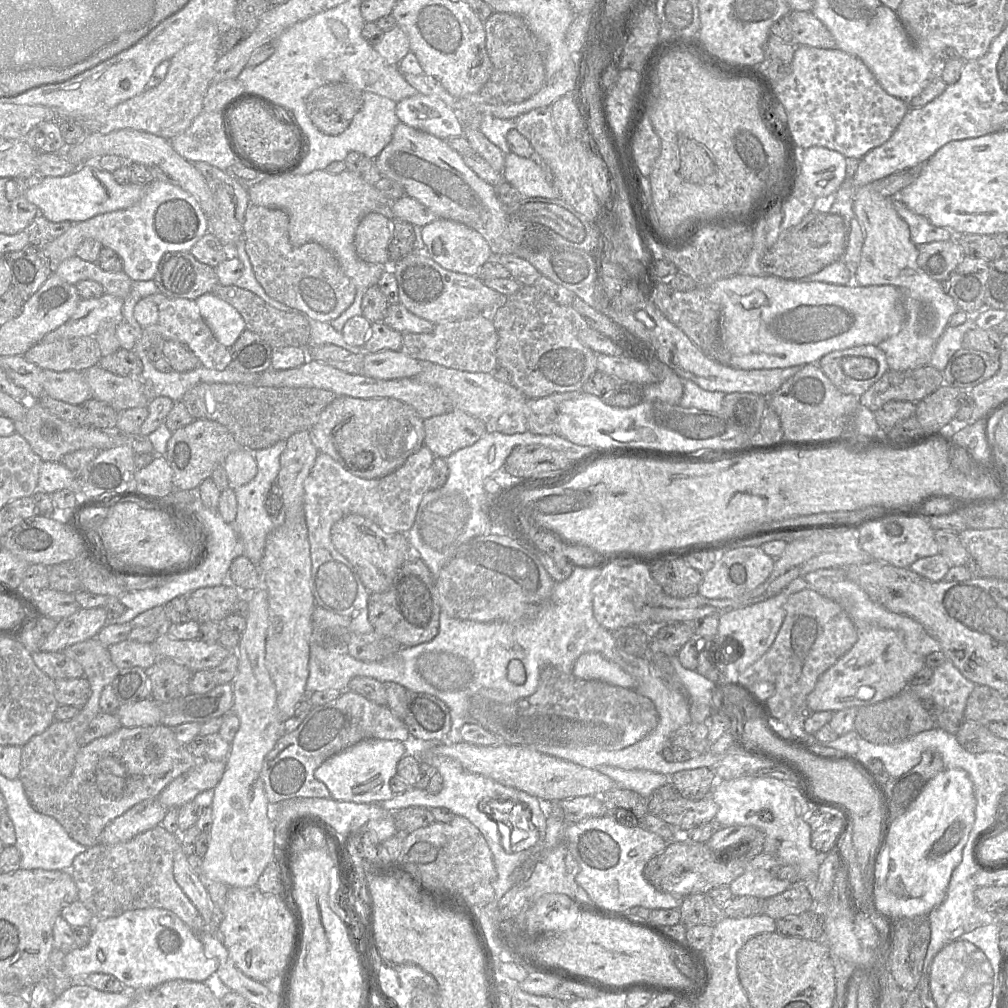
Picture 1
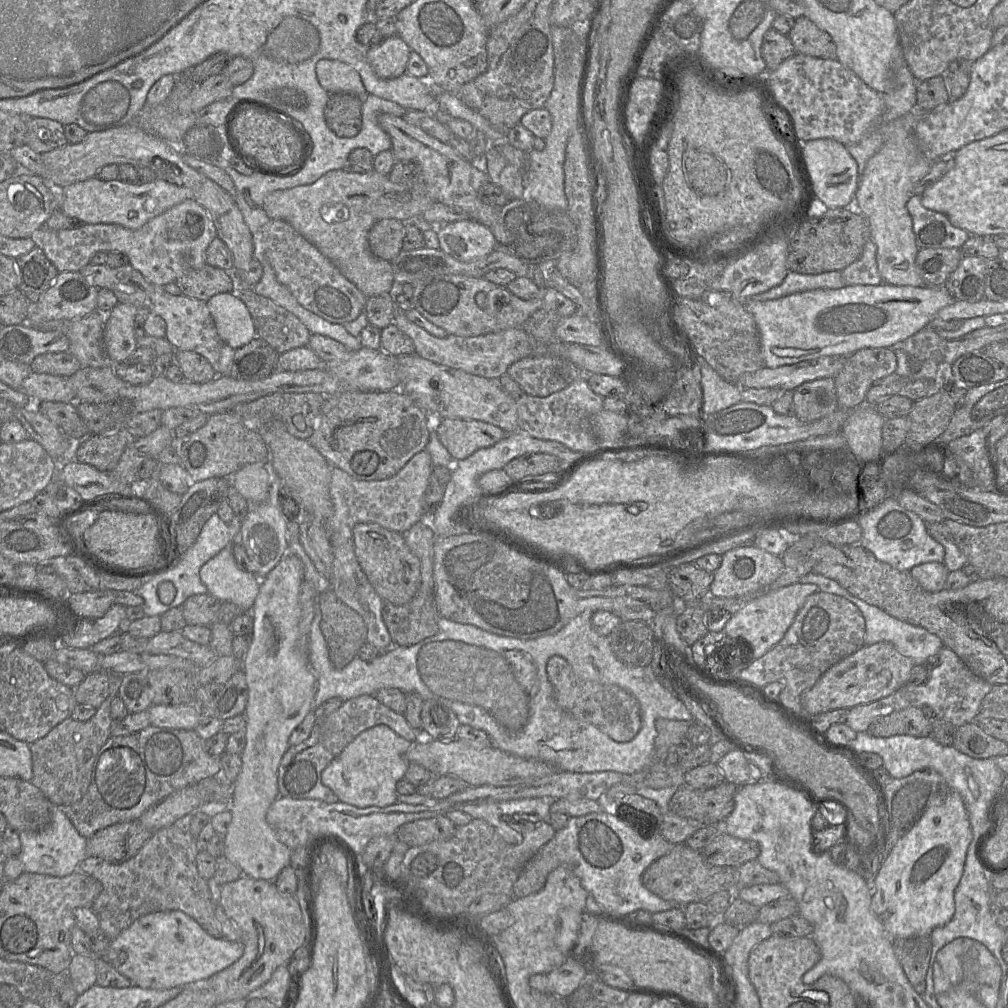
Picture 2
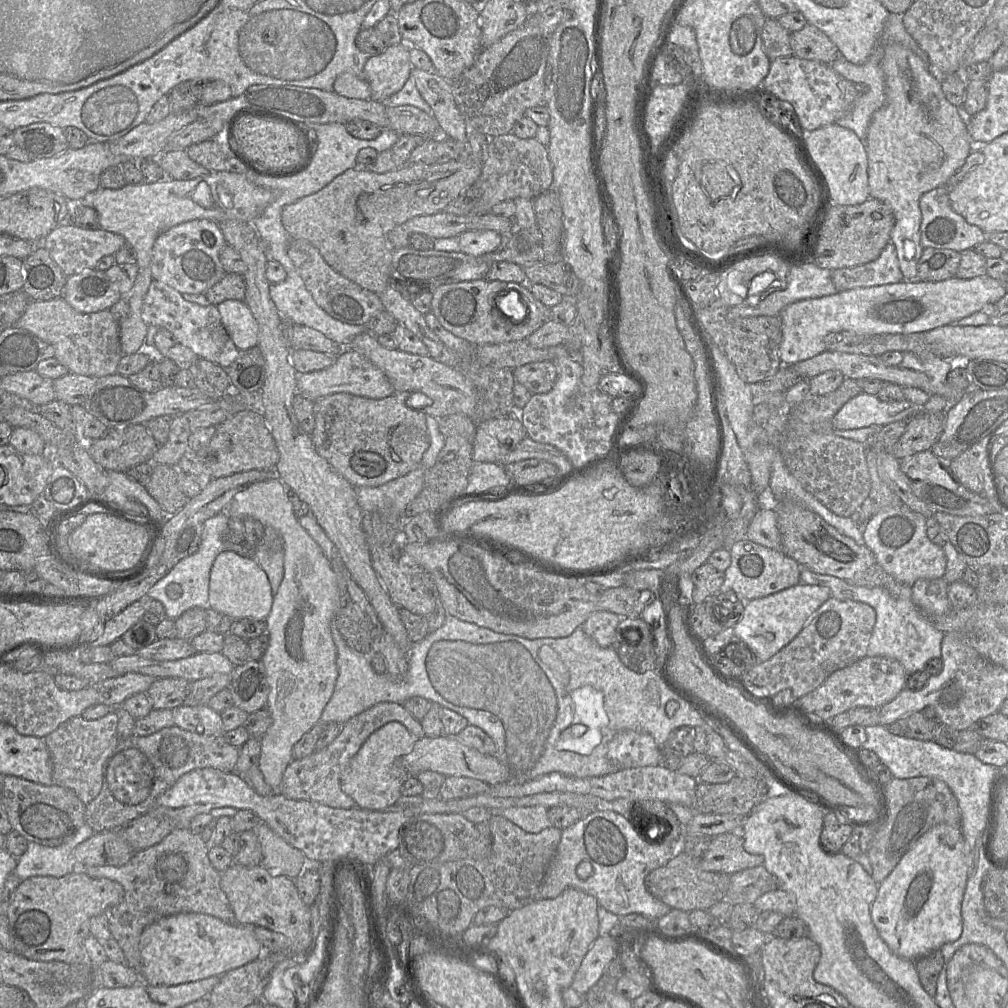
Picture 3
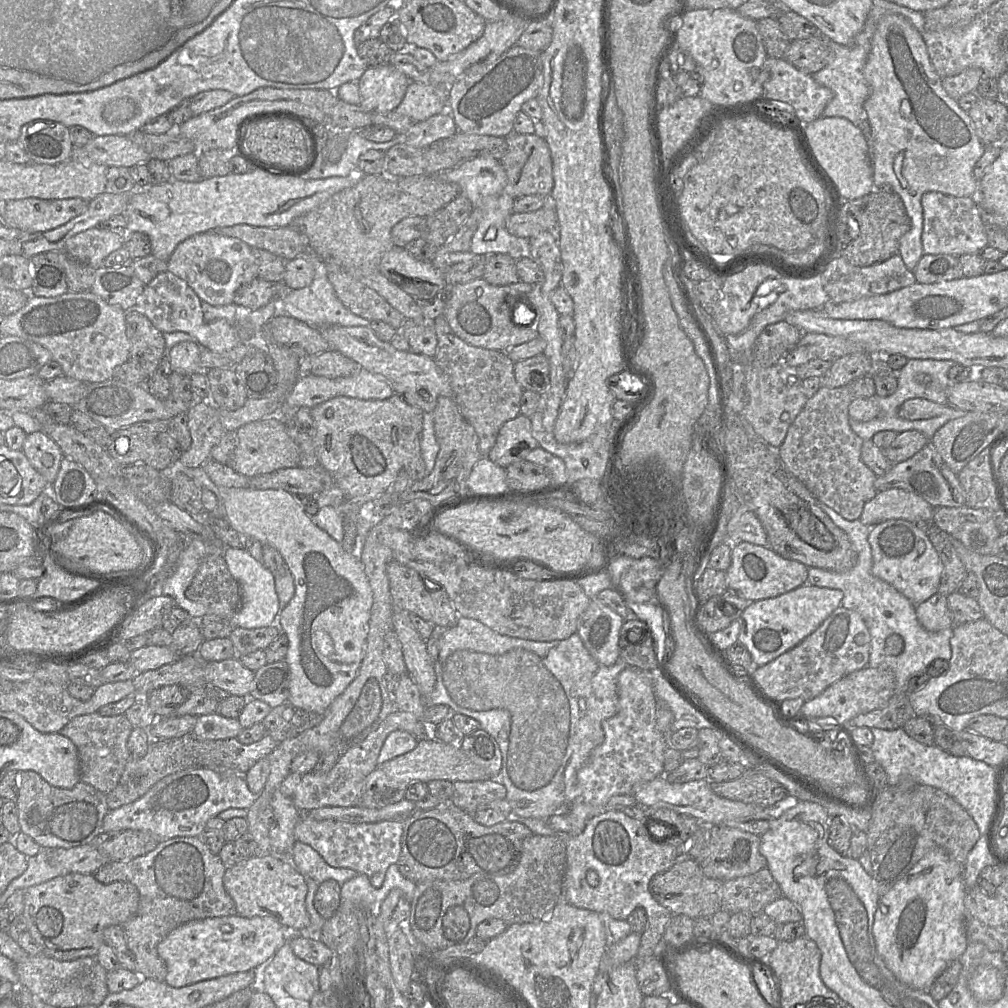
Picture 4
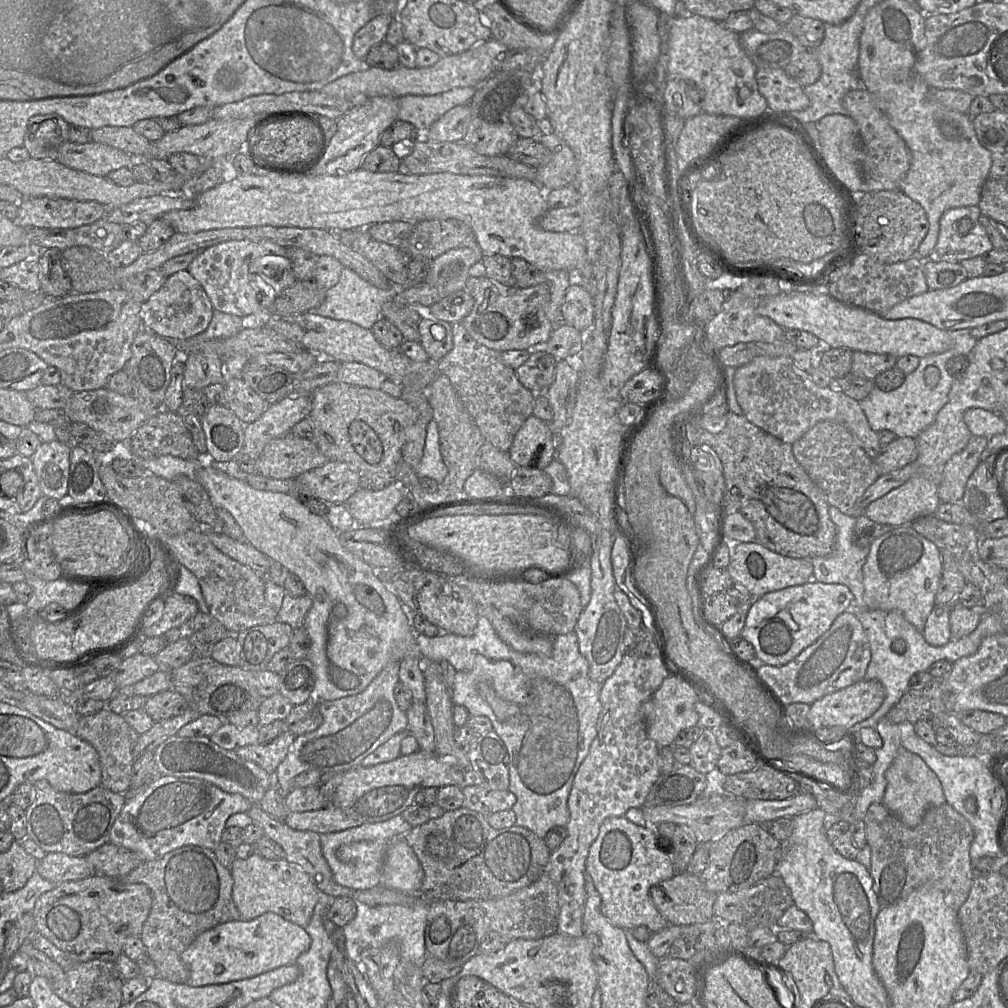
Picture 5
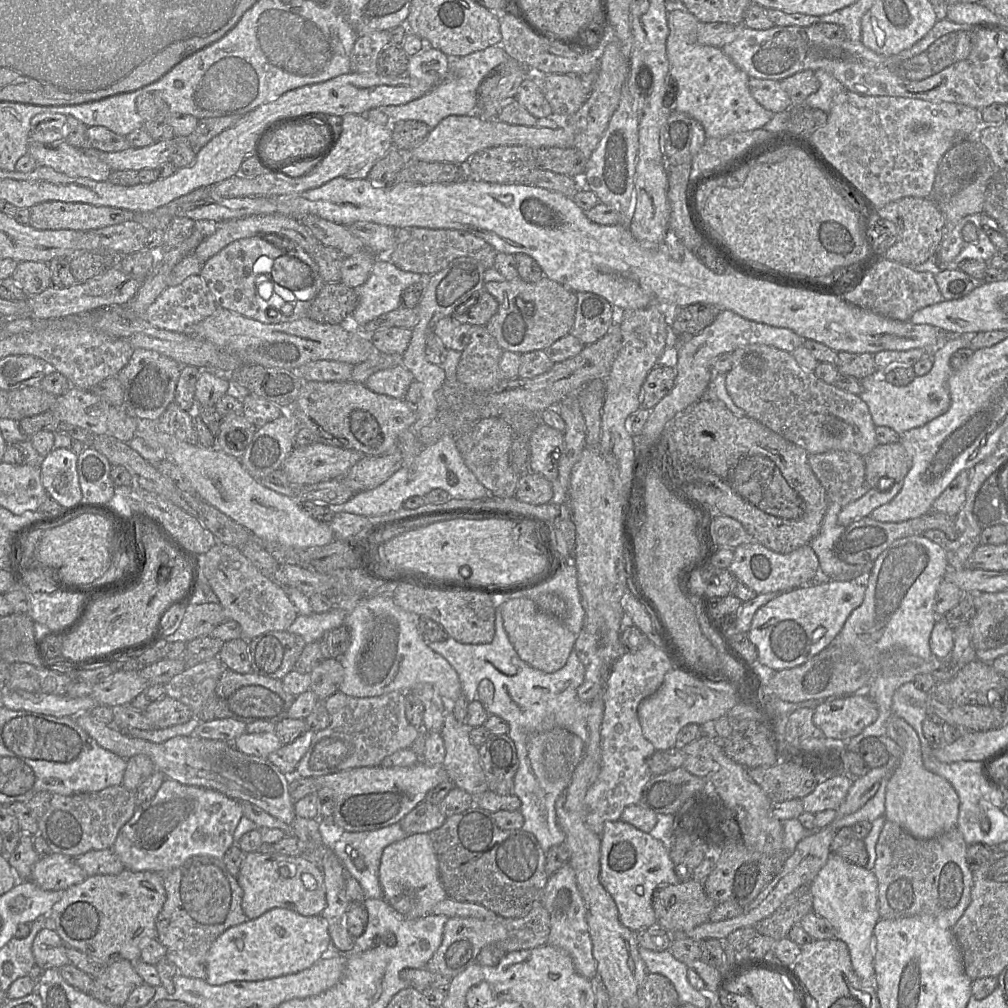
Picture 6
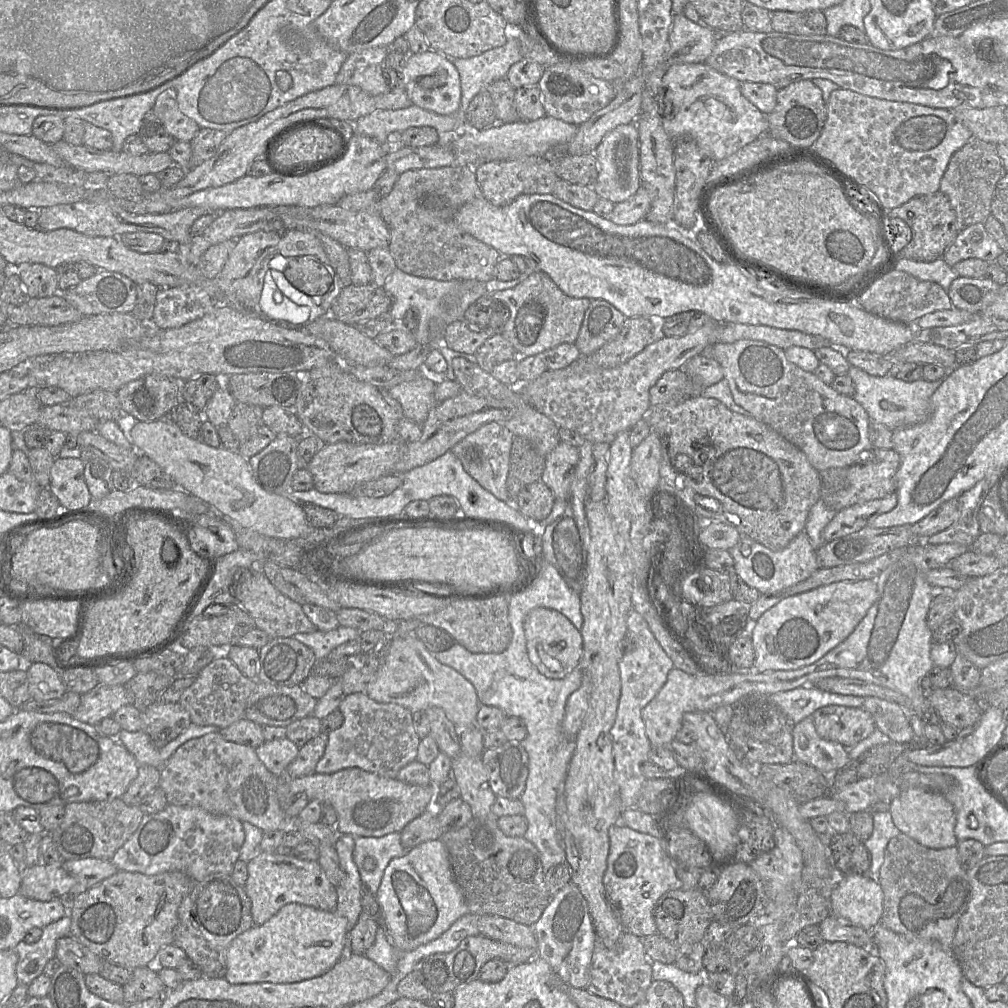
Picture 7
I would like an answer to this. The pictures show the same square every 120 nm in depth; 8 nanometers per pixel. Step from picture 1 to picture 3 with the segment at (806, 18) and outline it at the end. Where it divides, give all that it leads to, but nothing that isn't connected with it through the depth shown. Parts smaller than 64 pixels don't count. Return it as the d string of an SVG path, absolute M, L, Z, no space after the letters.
M810 23L790 34L790 44L794 56L824 64L831 64L841 55L829 37Z

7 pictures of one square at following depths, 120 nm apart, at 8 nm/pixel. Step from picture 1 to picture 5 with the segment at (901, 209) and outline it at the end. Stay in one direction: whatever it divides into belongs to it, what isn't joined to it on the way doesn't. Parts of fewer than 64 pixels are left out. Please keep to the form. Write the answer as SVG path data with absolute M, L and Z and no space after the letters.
M978 205L947 210L940 219L938 240L929 259L961 262L990 252L994 247L979 222L981 214Z

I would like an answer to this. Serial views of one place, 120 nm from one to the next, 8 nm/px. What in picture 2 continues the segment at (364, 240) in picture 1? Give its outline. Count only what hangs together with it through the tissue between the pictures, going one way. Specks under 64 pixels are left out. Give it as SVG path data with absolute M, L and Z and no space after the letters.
M397 219L377 221L369 231L368 241L373 254L392 261L402 251L404 223Z

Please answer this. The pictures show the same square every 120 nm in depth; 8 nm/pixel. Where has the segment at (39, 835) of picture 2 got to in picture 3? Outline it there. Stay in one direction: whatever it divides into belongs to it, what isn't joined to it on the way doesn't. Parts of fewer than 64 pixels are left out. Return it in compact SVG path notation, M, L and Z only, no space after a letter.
M87 824L81 826L77 833L59 846L45 846L28 842L26 852L17 860L15 874L22 880L34 876L63 877L76 870L78 865L74 857L75 848L95 834Z

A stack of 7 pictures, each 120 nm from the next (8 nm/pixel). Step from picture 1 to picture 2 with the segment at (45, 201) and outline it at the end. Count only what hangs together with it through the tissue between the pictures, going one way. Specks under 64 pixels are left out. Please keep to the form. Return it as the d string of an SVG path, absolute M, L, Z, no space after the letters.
M98 176L77 182L58 191L58 208L84 224L119 224L137 230L152 218L164 213L186 199L192 199L192 191L156 179L146 184L124 183L117 180L105 181Z

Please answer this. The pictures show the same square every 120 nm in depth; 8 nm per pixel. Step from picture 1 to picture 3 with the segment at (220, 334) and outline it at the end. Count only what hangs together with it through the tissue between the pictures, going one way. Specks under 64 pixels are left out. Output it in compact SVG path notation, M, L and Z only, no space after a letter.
M225 300L216 307L226 331L240 351L258 345L258 324L245 301Z

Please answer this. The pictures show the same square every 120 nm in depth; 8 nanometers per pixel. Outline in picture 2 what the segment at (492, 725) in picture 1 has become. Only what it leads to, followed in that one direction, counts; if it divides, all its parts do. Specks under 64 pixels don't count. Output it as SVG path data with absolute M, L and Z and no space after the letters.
M552 656L546 666L558 704L579 720L592 724L616 742L628 742L639 732L642 719L637 699L616 685L580 679L561 656Z

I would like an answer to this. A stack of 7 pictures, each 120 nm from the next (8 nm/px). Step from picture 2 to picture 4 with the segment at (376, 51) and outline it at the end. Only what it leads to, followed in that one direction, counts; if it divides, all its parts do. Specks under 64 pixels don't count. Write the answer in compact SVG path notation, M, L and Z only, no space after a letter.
M392 63L369 66L358 80L359 106L365 111L394 111L403 100L410 79Z

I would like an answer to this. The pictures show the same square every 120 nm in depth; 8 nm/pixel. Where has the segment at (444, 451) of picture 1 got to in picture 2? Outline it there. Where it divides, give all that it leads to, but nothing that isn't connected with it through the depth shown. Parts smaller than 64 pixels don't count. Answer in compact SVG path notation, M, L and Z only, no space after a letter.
M436 418L434 429L455 460L466 459L478 449L493 446L513 434L484 421L455 418Z

